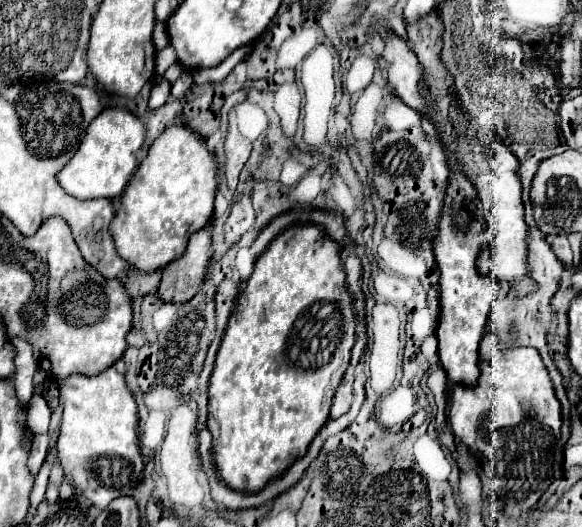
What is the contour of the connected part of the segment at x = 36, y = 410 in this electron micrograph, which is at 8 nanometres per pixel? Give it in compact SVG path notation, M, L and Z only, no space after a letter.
M33 395L31 403L25 409L27 415L27 427L35 435L43 435L49 429L49 417L51 409L47 407L47 401L41 395Z

